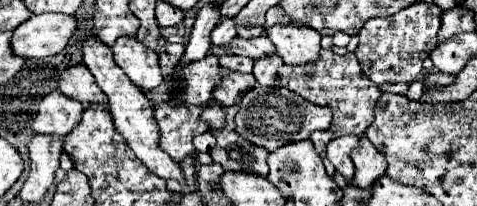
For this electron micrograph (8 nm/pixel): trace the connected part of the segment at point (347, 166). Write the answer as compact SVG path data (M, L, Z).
M347 134L341 138L335 138L327 144L327 160L335 166L335 170L345 176L347 180L351 178L351 174L355 172L353 162L351 162L351 150L359 146L359 136L355 134Z

